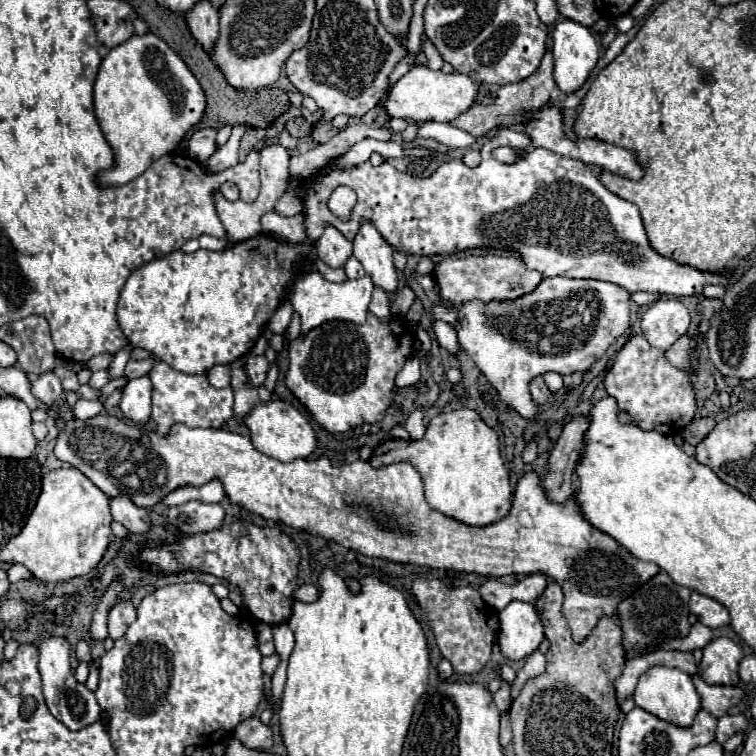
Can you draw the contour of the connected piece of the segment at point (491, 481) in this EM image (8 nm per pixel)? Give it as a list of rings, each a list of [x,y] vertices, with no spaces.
[[[457,409],[449,415],[435,415],[427,425],[423,439],[403,441],[389,439],[375,447],[371,459],[373,467],[391,463],[411,463],[425,481],[427,503],[467,525],[489,525],[503,519],[511,507],[509,471],[499,453],[499,437],[481,415],[473,409]]]

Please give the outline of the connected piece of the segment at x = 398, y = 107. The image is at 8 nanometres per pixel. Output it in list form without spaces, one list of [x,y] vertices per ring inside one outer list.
[[[415,65],[405,73],[387,93],[387,97],[379,103],[381,109],[389,117],[399,117],[409,123],[425,123],[425,121],[445,121],[459,117],[463,111],[467,111],[475,97],[479,95],[479,87],[461,73],[443,73],[443,71],[431,71],[425,65]]]

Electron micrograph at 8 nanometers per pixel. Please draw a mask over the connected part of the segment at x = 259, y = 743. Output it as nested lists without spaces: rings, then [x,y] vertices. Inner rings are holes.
[[[257,717],[241,721],[235,727],[233,737],[239,739],[249,749],[269,749],[273,745],[273,741],[271,741],[271,729],[267,725],[263,725]]]

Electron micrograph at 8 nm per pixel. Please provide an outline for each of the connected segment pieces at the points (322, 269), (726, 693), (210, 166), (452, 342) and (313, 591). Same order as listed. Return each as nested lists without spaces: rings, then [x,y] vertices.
[[[315,259],[315,263],[317,263],[317,271],[319,271],[327,281],[341,283],[341,281],[347,279],[347,277],[343,275],[343,269],[331,269],[331,267],[327,267],[325,263],[321,263],[321,259]]]
[[[693,675],[695,689],[701,697],[701,709],[711,713],[713,717],[723,717],[729,707],[737,705],[743,697],[741,687],[721,687],[721,685],[709,685],[699,675]]]
[[[235,125],[233,127],[233,133],[231,133],[229,141],[215,155],[211,155],[207,159],[205,169],[209,173],[219,173],[219,171],[225,171],[225,169],[229,169],[229,167],[233,167],[233,165],[239,163],[237,149],[239,149],[239,141],[241,141],[241,137],[243,137],[245,131],[247,131],[247,125]]]
[[[435,321],[435,323],[431,325],[431,329],[433,329],[439,345],[445,347],[449,353],[457,353],[457,351],[461,349],[459,343],[457,343],[457,335],[455,335],[455,331],[453,331],[453,327],[451,327],[449,323],[445,323],[445,321]]]
[[[299,585],[295,591],[293,591],[293,597],[299,599],[299,601],[305,601],[305,603],[311,603],[313,599],[317,599],[319,595],[319,589],[315,585]]]

